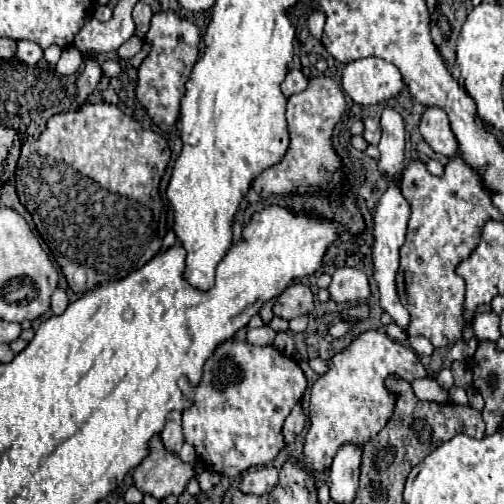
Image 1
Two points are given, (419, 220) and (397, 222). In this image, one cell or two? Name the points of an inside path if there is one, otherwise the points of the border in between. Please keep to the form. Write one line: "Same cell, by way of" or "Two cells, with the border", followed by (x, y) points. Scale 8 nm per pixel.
Two cells, with the border (402, 173), (399, 181), (400, 189), (403, 196), (409, 201), (410, 216), (405, 243), (400, 251), (400, 266), (396, 275), (396, 289), (401, 302)

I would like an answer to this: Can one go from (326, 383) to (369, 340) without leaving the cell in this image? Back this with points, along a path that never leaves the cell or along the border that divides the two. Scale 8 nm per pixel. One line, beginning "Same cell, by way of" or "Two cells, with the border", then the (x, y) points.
Same cell, by way of (338, 380), (342, 372)

